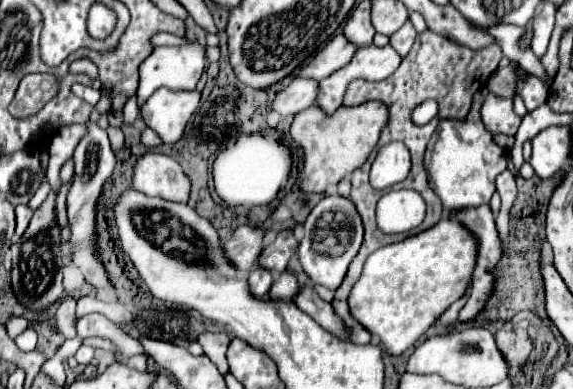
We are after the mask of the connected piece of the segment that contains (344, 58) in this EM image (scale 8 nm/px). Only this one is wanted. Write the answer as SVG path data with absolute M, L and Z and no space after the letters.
M335 33L323 47L317 49L317 53L313 55L311 63L305 65L297 77L303 77L303 79L325 79L329 77L331 73L335 73L337 69L345 67L353 53L357 51L357 47L353 43L349 43L343 33Z

